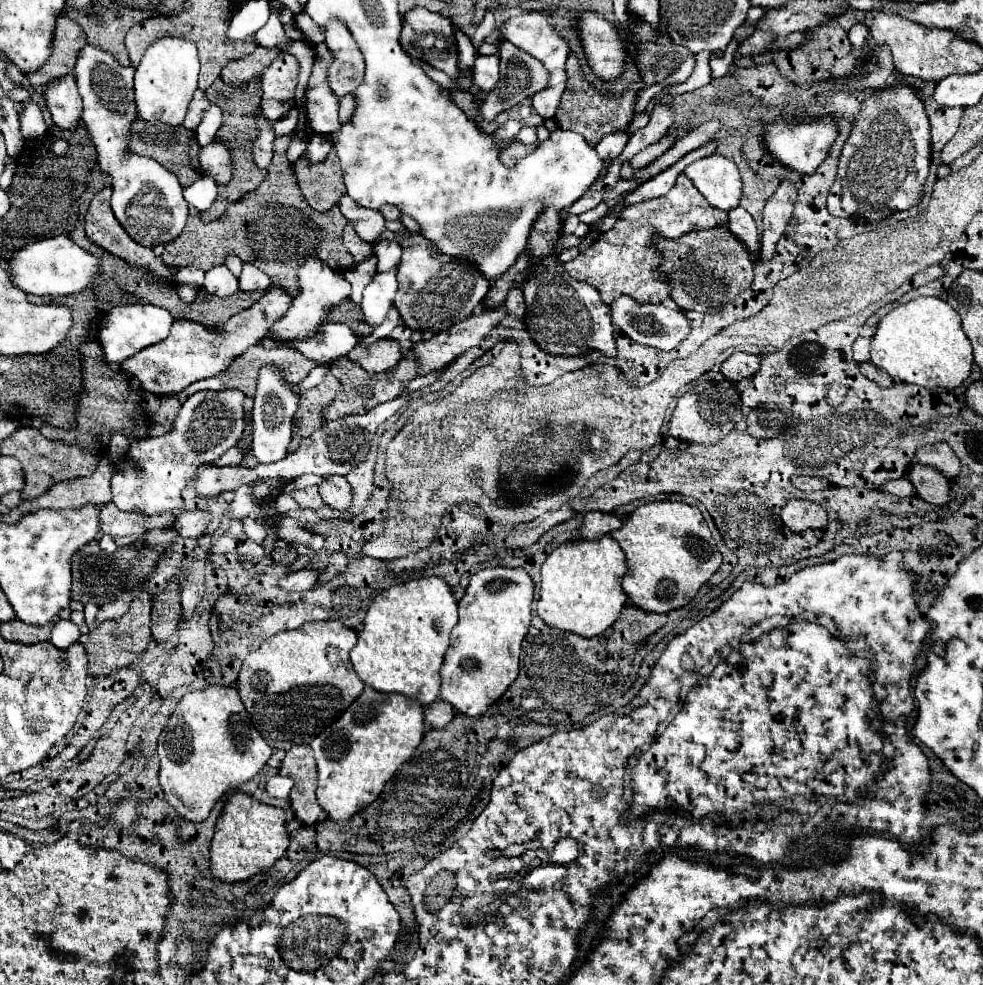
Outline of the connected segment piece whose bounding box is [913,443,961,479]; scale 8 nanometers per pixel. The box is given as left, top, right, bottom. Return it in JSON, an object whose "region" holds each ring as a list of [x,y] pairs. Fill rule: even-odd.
{"region":[[[935,443],[935,445],[923,447],[923,451],[917,451],[913,463],[933,465],[947,479],[955,479],[961,473],[961,461],[959,461],[959,457],[953,453],[953,449],[947,443]]]}

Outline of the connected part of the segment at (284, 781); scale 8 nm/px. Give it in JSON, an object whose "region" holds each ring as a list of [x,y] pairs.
{"region":[[[275,775],[267,781],[265,785],[265,791],[271,795],[271,797],[279,797],[279,799],[287,799],[289,797],[289,791],[293,787],[293,781],[289,777],[281,777],[281,775]]]}

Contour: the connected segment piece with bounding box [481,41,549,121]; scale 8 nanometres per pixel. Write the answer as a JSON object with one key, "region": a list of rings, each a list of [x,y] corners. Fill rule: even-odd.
{"region":[[[501,41],[499,43],[499,57],[501,57],[501,79],[499,79],[499,87],[495,87],[495,91],[489,91],[483,95],[483,117],[487,121],[493,121],[497,113],[517,105],[521,99],[527,99],[527,97],[533,97],[535,93],[547,89],[547,83],[549,83],[549,71],[543,67],[543,63],[539,59],[535,59],[533,55],[521,51],[519,47],[515,47],[513,43],[509,41]]]}

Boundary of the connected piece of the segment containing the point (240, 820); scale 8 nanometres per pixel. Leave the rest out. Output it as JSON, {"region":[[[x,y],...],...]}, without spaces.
{"region":[[[233,793],[225,803],[215,825],[211,841],[211,873],[223,883],[247,881],[257,873],[267,871],[289,847],[289,833],[285,829],[285,811],[273,805],[253,801],[245,793]]]}

